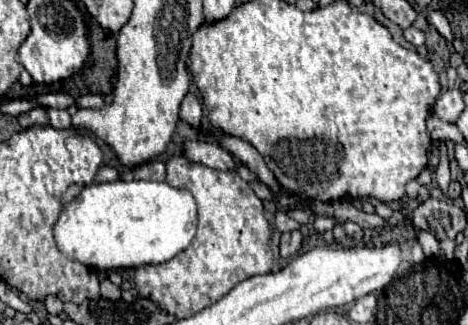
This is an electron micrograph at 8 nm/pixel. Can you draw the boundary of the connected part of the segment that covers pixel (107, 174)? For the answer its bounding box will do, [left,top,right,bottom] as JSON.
[95,167,119,183]

